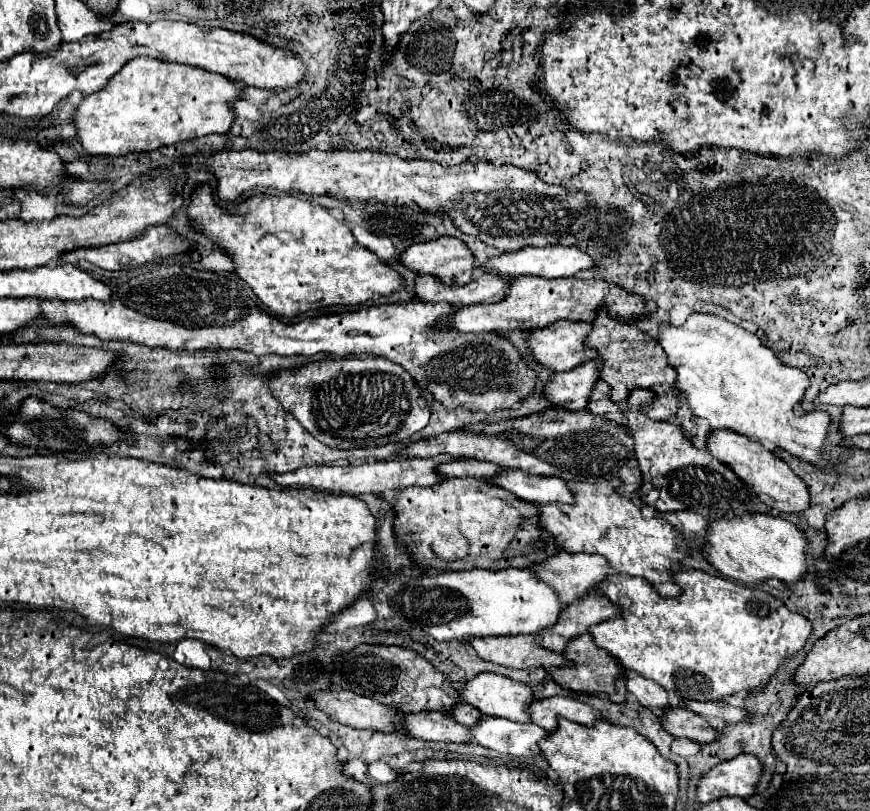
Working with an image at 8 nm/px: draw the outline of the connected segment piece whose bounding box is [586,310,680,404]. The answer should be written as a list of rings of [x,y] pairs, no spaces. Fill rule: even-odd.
[[[598,310],[592,324],[594,328],[586,338],[586,344],[596,348],[598,358],[604,360],[600,378],[610,384],[610,398],[616,404],[624,404],[628,400],[628,392],[644,386],[648,386],[648,390],[656,390],[656,386],[660,386],[660,390],[672,390],[672,394],[680,398],[680,390],[676,390],[676,370],[668,366],[668,356],[660,350],[660,342],[656,342],[654,336],[640,332],[636,324],[610,318],[608,310]]]

